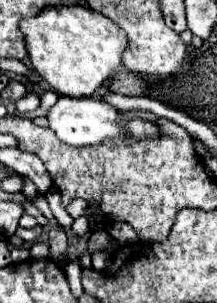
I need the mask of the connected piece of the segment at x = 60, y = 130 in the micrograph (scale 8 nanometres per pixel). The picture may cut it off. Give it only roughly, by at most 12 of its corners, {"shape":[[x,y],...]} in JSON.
{"shape":[[59,97],[47,109],[55,135],[73,147],[109,137],[157,137],[153,123],[123,121],[113,105]]}

